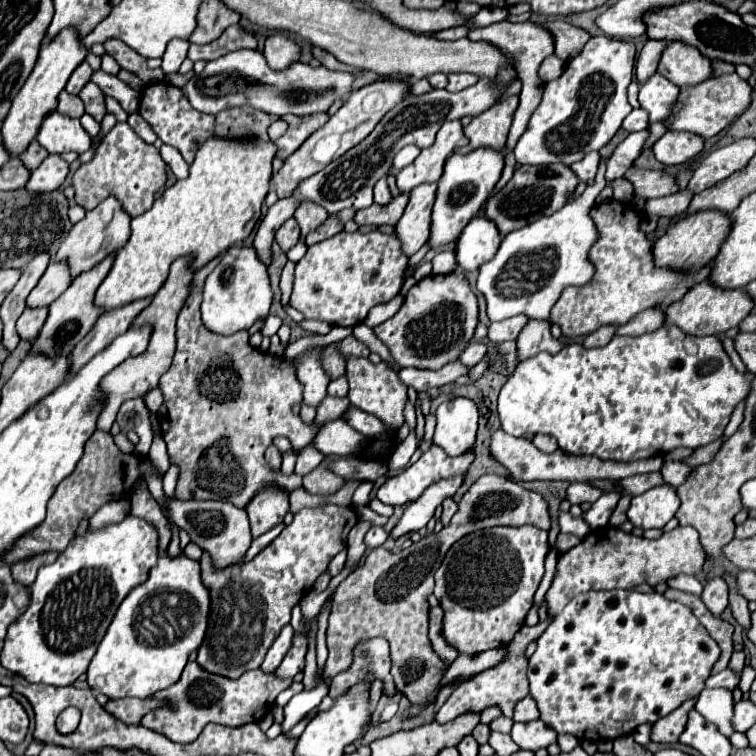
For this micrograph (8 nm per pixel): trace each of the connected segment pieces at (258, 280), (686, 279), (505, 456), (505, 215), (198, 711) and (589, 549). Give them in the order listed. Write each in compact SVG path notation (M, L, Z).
M230 246L222 256L214 272L206 278L202 300L202 322L216 334L234 334L248 330L260 316L268 316L272 302L272 290L268 282L268 268L260 262L258 254L250 246Z
M602 202L590 210L590 216L600 232L598 242L590 250L590 258L596 264L596 274L588 286L568 288L556 302L550 314L550 322L558 324L566 338L586 336L604 324L626 324L638 312L662 304L664 308L680 300L686 290L706 280L706 266L690 276L674 274L668 268L656 268L652 264L652 244L648 234L640 230L642 214L630 202Z
M502 428L496 430L490 438L490 454L496 462L500 462L510 472L510 478L516 482L520 482L520 480L568 480L568 482L576 482L576 480L604 480L604 478L606 480L620 480L620 478L634 476L634 474L656 472L664 464L664 460L660 456L636 460L636 462L608 462L608 460L600 460L596 456L564 454L562 450L556 450L552 454L544 454L532 444L532 440L504 434Z
M564 164L520 166L518 170L514 170L514 176L510 178L510 182L486 202L484 218L492 220L500 230L500 234L506 236L512 230L520 230L532 224L534 220L562 208L566 204L566 196L576 188L576 184L578 184L576 174Z
M188 662L182 672L182 678L174 686L152 694L152 698L164 698L166 702L172 702L172 706L160 706L160 710L150 710L140 724L166 734L174 742L192 742L210 722L242 726L246 722L262 720L274 706L276 696L290 684L292 682L288 682L288 678L276 678L274 674L266 674L260 668L248 670L248 674L230 680L218 674L208 674L196 662Z
M678 526L672 532L666 532L658 540L638 538L620 528L598 528L592 530L578 546L560 554L556 576L546 594L548 614L554 618L560 610L580 592L588 590L614 590L614 588L636 588L640 584L656 586L674 576L690 574L698 576L706 560L704 548L698 542L696 530L692 526Z

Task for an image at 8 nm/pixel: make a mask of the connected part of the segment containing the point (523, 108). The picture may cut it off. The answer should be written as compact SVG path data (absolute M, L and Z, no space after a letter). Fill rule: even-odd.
M502 20L502 22L496 22L496 24L490 24L490 26L484 26L484 28L474 28L468 32L468 38L470 40L484 40L484 42L490 42L494 46L498 46L500 50L506 50L512 58L516 58L516 72L520 74L520 80L522 80L522 92L520 92L520 104L518 104L518 110L514 114L514 122L512 122L512 128L510 128L510 136L508 136L508 142L506 142L506 148L508 150L514 150L520 134L526 130L528 126L528 120L532 116L532 112L536 110L536 106L540 104L540 98L542 98L542 80L538 78L538 66L542 64L544 58L552 56L554 54L554 42L552 42L552 34L550 30L546 30L544 26L540 24L534 24L534 22L520 22L520 24L514 24L514 22L508 22L508 20Z

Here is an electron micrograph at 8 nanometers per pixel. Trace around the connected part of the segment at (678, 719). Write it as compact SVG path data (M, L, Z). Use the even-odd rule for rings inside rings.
M690 698L682 702L672 714L660 718L652 728L652 740L654 742L678 742L680 734L684 732L684 726L688 722L688 712L694 708L698 698Z

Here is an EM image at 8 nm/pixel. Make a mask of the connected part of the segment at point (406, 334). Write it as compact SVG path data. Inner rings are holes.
M430 274L422 278L418 284L414 284L404 298L402 308L388 318L384 324L374 328L374 334L388 346L392 358L400 368L412 366L412 368L426 368L426 370L440 370L448 362L456 362L464 348L474 338L474 330L478 326L478 298L470 290L468 280L464 274Z

